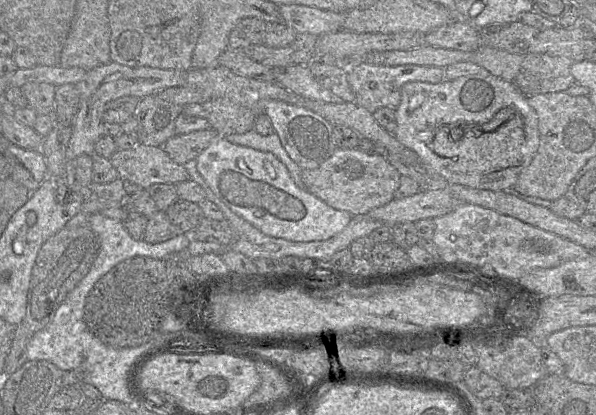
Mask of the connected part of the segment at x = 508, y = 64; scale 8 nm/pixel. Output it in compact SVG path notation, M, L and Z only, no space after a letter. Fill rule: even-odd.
M481 47L473 52L471 62L482 66L488 72L513 82L519 73L523 55L511 54L492 47Z

